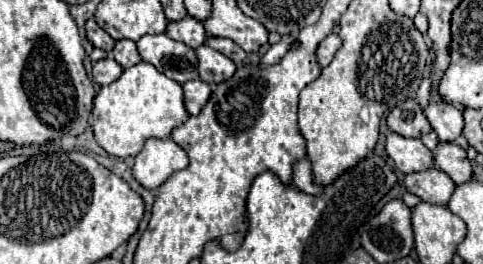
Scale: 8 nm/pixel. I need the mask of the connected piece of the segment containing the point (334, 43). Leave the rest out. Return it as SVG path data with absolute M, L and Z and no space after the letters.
M335 33L327 35L327 37L319 43L319 47L317 47L319 65L321 65L321 67L329 65L329 61L331 61L331 59L333 59L333 55L337 53L337 49L339 49L339 35L335 35Z

